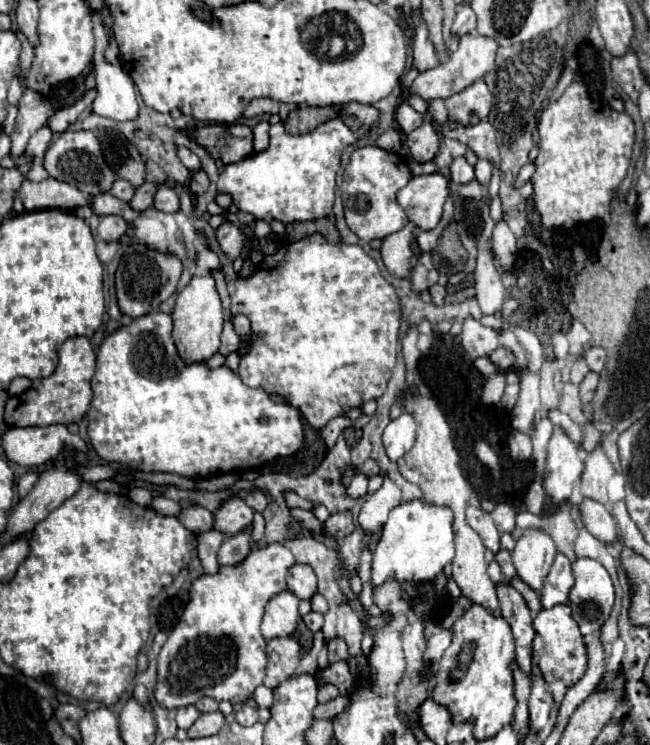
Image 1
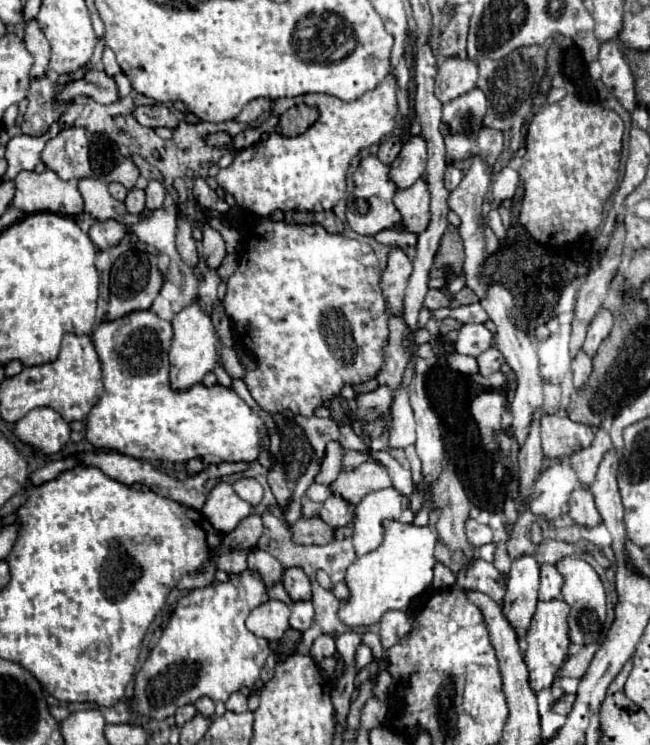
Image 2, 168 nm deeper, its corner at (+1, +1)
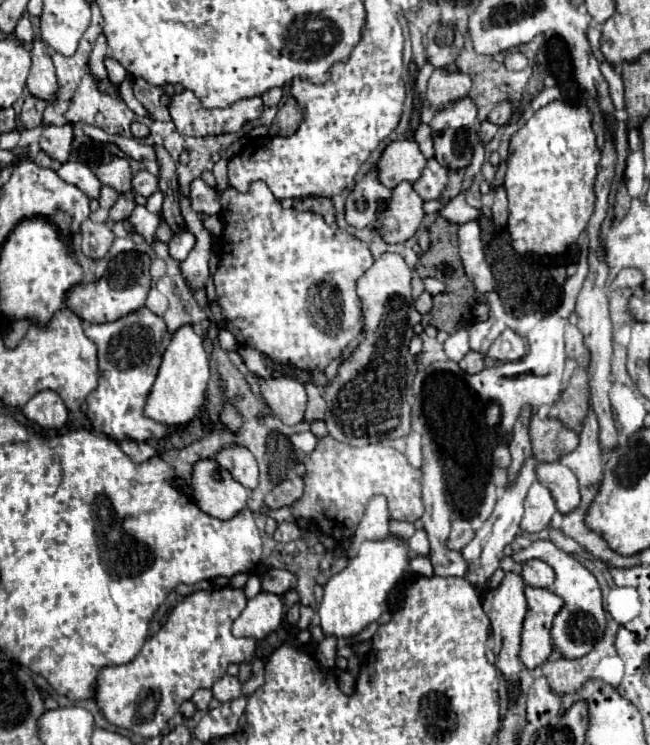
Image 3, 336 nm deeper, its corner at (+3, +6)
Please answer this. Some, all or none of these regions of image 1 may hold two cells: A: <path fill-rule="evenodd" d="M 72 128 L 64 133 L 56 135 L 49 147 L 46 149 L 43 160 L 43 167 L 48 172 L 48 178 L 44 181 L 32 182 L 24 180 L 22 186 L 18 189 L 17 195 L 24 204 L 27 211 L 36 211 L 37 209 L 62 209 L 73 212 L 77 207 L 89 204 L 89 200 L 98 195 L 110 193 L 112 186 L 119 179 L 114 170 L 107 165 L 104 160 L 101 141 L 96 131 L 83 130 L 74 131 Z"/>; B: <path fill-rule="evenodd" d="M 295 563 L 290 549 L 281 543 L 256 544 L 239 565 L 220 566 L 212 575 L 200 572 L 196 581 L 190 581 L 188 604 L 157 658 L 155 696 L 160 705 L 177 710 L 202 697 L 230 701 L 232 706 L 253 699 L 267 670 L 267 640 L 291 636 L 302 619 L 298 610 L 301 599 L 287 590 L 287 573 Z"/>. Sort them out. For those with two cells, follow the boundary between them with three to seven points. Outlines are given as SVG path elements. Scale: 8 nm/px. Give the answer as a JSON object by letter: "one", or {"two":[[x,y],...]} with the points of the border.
{"A":{"two":[[48,176],[74,185],[89,199]]},"B":{"two":[[286,590],[274,595],[264,608],[261,616],[260,632],[267,639]]}}

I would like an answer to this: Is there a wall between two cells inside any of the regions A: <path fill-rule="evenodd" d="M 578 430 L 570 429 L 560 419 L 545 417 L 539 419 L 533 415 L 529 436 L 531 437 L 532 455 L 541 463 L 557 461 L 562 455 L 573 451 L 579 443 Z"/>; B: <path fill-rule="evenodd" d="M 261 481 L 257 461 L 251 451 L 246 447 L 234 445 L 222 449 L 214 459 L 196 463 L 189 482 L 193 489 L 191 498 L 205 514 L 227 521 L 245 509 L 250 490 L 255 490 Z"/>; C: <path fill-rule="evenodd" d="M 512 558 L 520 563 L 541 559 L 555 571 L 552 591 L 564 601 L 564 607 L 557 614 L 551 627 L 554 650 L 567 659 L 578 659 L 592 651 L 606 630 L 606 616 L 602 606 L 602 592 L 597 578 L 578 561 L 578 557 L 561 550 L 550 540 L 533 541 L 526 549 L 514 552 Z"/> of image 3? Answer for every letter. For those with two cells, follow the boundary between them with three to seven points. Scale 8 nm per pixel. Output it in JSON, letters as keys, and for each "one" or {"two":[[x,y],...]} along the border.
{"A":"one","B":{"two":[[214,457],[214,460],[220,466],[246,488],[250,489]]},"C":"one"}

